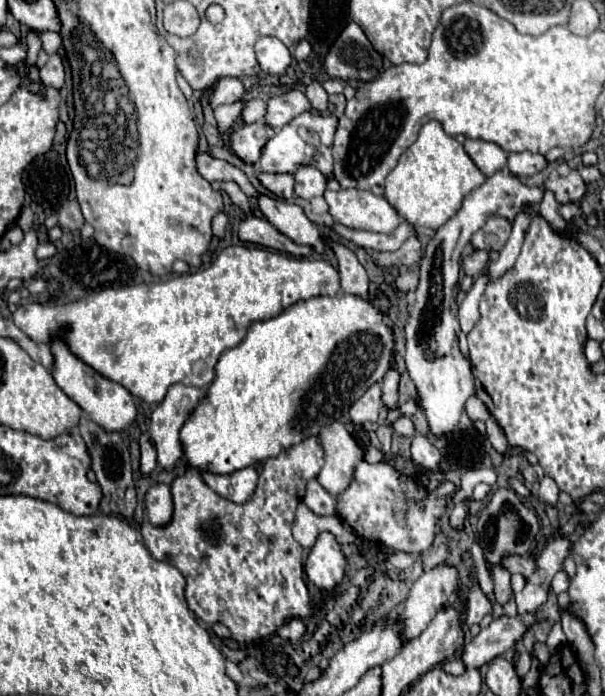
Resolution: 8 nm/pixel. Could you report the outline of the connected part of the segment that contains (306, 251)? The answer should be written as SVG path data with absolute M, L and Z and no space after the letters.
M248 216L246 220L242 220L242 224L238 228L238 238L242 242L274 248L280 252L288 252L292 256L310 256L312 254L310 246L294 244L288 236L278 232L268 220L264 220L260 216Z

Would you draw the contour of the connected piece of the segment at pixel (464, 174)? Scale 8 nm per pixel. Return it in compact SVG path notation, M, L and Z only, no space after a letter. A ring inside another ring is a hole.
M426 122L418 140L400 156L398 166L386 178L386 200L414 228L438 230L462 206L462 200L478 188L486 176L474 166L462 144L448 136L438 122Z

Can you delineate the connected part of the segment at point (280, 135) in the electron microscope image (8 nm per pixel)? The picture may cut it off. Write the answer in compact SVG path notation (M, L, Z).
M302 112L300 116L296 116L294 120L290 120L282 130L278 130L262 148L262 156L258 160L258 166L262 172L288 172L294 174L298 170L298 166L306 166L314 162L314 156L318 154L318 164L314 164L314 168L318 168L324 176L332 174L332 140L334 140L334 132L338 126L338 118L328 114L310 114L310 112Z

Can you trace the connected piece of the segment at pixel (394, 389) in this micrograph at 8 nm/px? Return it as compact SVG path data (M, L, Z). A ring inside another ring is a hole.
M392 356L392 364L390 364L390 368L382 380L382 404L388 410L398 408L398 384L400 384L400 372L396 370L394 356Z

